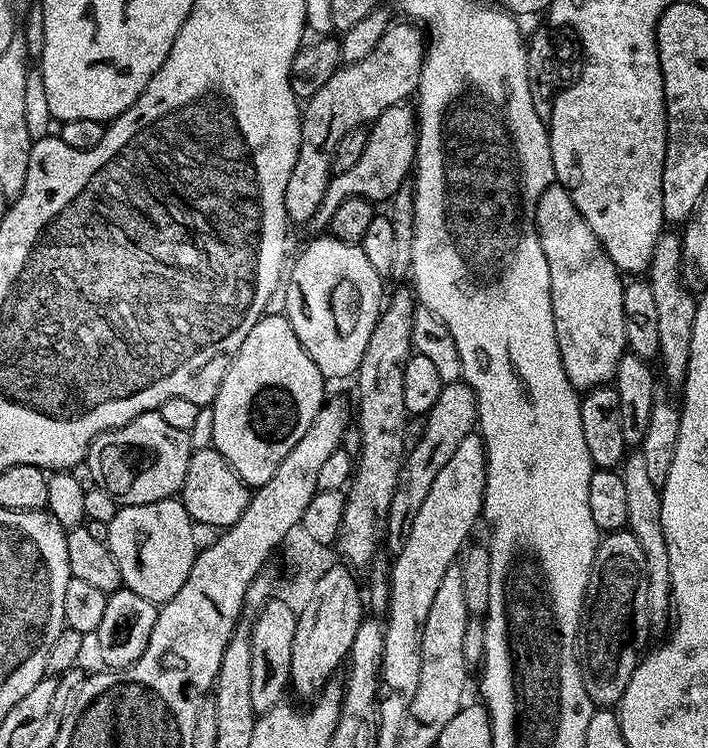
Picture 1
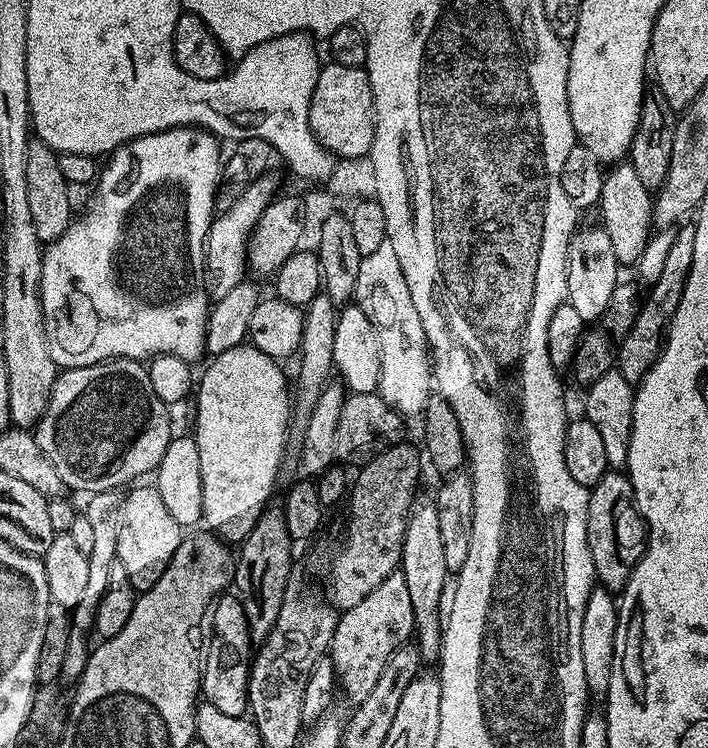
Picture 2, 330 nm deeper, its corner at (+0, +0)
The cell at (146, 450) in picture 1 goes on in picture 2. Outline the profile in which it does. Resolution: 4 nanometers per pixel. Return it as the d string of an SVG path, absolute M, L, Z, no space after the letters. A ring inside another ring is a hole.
M122 359L106 360L99 364L87 364L86 366L82 366L81 368L69 368L67 370L61 371L59 375L57 375L56 381L53 384L52 393L50 394L48 408L45 410L43 414L41 414L40 420L37 421L34 427L34 435L36 437L38 446L41 447L42 453L46 454L46 457L49 458L50 462L54 464L54 468L58 472L58 476L60 477L63 487L65 489L70 490L70 488L73 488L73 490L76 492L84 492L83 494L91 494L94 492L110 492L113 490L123 489L125 487L123 484L129 483L128 485L131 485L133 482L136 482L136 481L131 482L131 480L136 480L139 478L139 476L146 475L147 472L148 472L148 475L155 473L156 468L162 462L162 454L166 454L166 446L172 440L174 435L174 429L172 429L172 420L170 417L168 417L168 412L170 412L169 405L164 404L162 402L162 398L158 398L158 394L154 394L154 390L152 389L152 387L150 387L150 378L148 377L148 369L147 367L145 367L143 363L141 363L141 361L122 360Z

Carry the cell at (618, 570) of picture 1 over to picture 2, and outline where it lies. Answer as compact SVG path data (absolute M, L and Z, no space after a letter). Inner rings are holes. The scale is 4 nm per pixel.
M609 470L597 484L592 485L588 494L586 534L599 587L606 588L613 594L623 593L626 582L646 547L644 517L636 509L634 486L623 471Z

